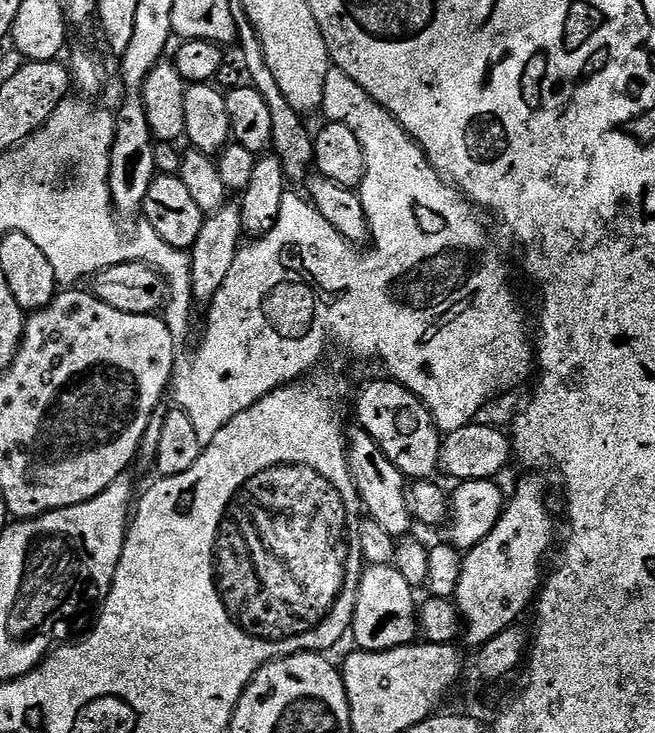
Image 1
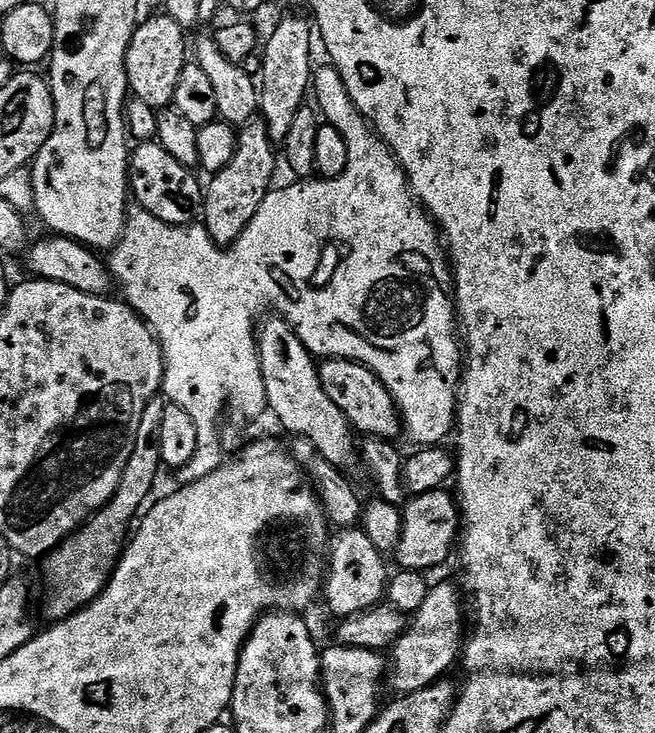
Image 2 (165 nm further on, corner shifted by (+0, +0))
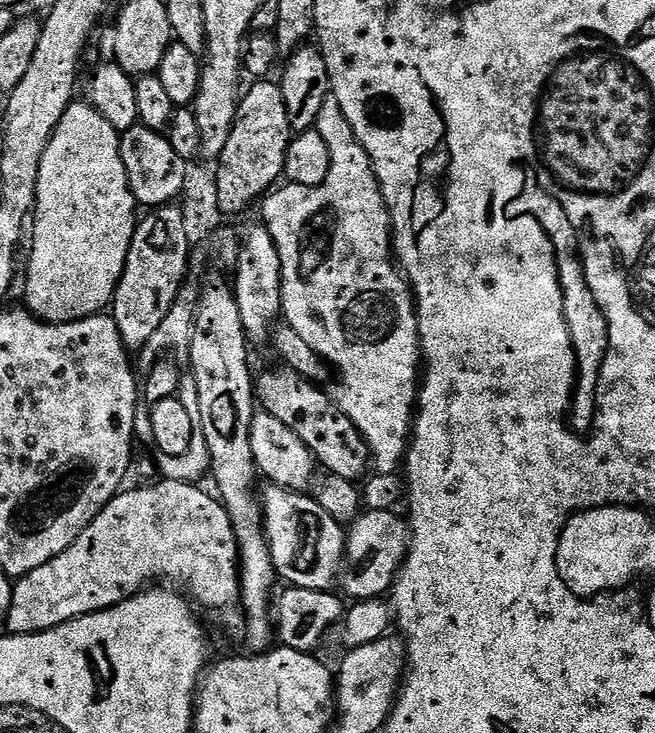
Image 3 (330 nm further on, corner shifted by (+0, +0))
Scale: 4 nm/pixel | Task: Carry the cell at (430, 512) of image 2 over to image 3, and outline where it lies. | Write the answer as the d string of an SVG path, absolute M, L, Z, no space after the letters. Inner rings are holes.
M364 510L346 532L344 541L344 562L338 577L339 587L344 587L343 595L349 601L379 600L391 593L400 567L410 547L408 525L396 517L395 511Z

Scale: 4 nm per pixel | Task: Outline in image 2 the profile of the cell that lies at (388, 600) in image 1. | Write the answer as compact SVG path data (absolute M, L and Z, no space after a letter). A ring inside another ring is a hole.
M359 527L346 528L337 531L330 540L330 555L326 560L326 579L322 585L323 599L328 599L328 608L336 615L336 618L353 616L359 612L366 612L370 608L375 608L385 599L388 590L390 571L384 565L385 553L379 552L366 538L366 534Z

